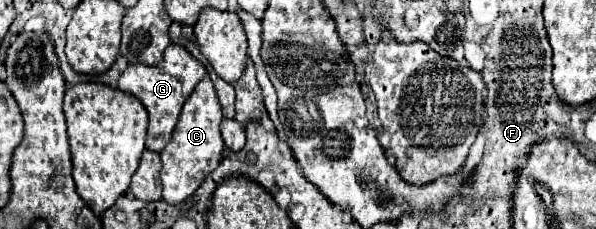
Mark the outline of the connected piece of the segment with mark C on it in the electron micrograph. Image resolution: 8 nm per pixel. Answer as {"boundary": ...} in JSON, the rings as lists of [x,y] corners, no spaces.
{"boundary":[[[205,76],[193,90],[193,94],[187,98],[187,102],[183,104],[179,122],[175,126],[175,132],[169,140],[169,144],[163,148],[161,152],[161,184],[163,184],[163,200],[169,204],[179,204],[185,198],[189,198],[199,184],[205,180],[205,176],[209,172],[213,172],[213,168],[221,162],[223,158],[223,138],[219,132],[219,124],[221,124],[223,116],[221,116],[221,104],[219,98],[215,94],[213,82],[209,80],[209,76]]]}

